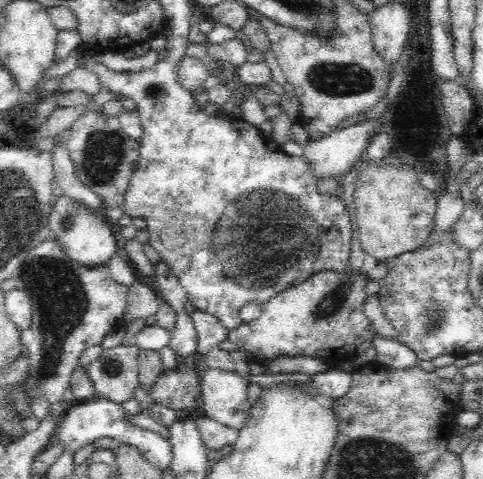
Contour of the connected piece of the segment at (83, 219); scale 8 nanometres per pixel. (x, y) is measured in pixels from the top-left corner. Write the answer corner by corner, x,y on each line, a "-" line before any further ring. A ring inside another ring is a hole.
59,196
56,204
48,216
48,226
55,235
59,247
78,264
95,267
107,265
108,260
116,254
119,247
119,237
112,233
111,225
108,226
102,218
80,202
76,202
68,196

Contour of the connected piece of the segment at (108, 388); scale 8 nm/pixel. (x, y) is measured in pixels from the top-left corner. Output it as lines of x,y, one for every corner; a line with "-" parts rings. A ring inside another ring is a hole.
135,344
115,346
86,365
95,392
118,404
130,400
140,388
138,353

